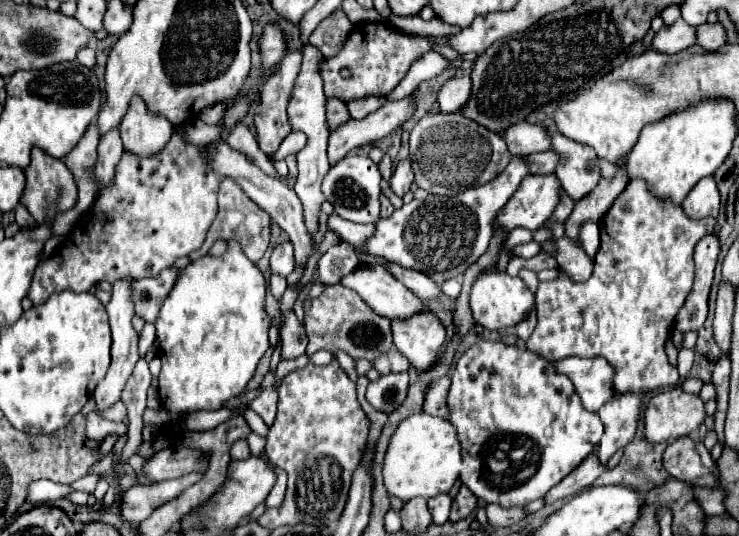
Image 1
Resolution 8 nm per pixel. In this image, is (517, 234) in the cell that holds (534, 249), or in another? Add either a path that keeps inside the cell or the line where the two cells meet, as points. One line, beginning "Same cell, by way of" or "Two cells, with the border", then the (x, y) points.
Two cells, with the border (511, 252), (511, 250), (514, 247), (517, 247), (518, 245), (524, 243), (529, 243), (533, 240)

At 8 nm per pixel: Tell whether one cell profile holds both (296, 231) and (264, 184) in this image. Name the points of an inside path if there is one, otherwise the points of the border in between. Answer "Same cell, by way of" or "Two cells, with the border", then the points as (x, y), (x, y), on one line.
Same cell, by way of (284, 224)

